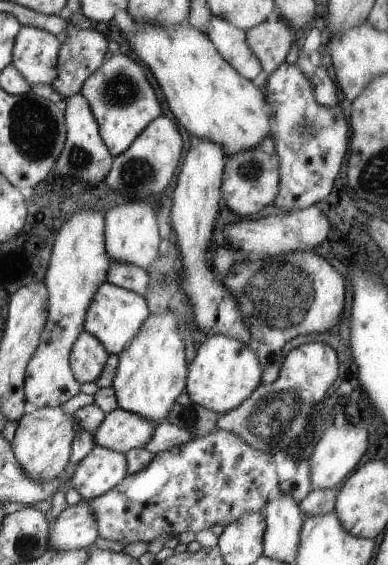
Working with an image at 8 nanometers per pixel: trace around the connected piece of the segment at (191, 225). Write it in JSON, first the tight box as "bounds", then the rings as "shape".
{"bounds":[170,138,252,345],"shape":[[[204,138],[192,141],[180,170],[176,174],[176,186],[172,192],[170,209],[170,225],[177,238],[177,250],[180,252],[182,264],[182,280],[180,287],[184,290],[191,306],[192,318],[198,330],[206,332],[207,336],[224,334],[228,338],[236,338],[250,345],[252,338],[242,322],[234,296],[214,278],[207,254],[211,253],[212,231],[214,218],[222,201],[220,192],[222,172],[226,156],[222,154],[222,146],[218,142],[210,142]]]}

